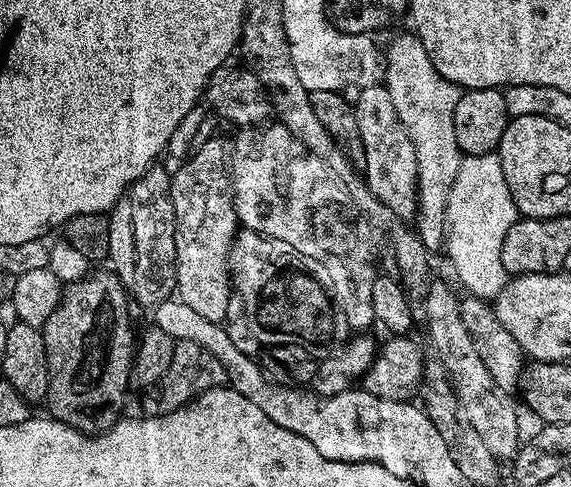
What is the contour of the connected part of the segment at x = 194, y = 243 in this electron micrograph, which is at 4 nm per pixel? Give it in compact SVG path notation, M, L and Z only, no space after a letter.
M212 137L209 141L204 141L200 145L200 150L181 167L180 170L171 174L171 191L173 199L174 215L176 216L176 290L178 300L186 303L186 307L191 307L193 311L198 311L198 315L204 316L211 321L223 322L226 315L226 307L234 295L232 282L230 280L230 254L234 248L234 238L238 233L238 222L236 220L236 205L232 201L232 182L230 180L230 153L218 138Z

